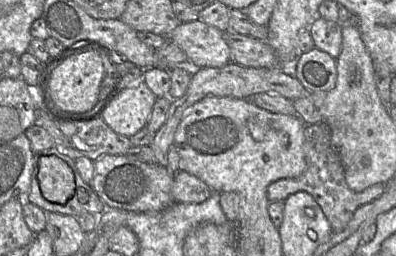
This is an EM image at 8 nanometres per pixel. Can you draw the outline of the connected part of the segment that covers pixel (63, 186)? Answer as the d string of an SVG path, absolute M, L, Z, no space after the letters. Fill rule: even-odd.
M41 156L37 175L42 195L48 201L65 203L75 194L74 170L58 156Z

